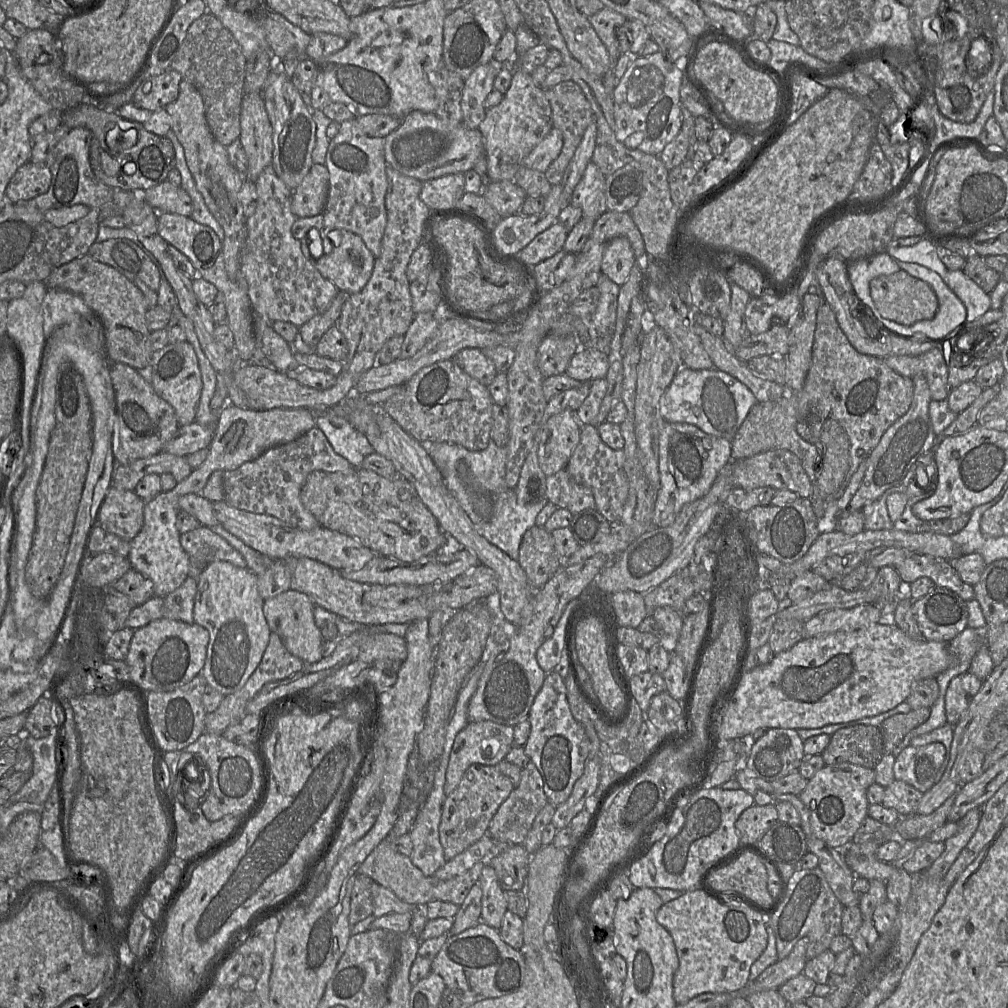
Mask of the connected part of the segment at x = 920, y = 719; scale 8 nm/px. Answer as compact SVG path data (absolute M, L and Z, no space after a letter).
M922 707L906 714L896 714L885 719L881 726L885 753L892 753L913 729L923 724L931 714L931 708Z

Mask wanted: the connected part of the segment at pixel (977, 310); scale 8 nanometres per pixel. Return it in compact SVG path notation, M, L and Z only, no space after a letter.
M949 270L944 282L966 307L966 322L972 322L991 309L991 298L963 270Z

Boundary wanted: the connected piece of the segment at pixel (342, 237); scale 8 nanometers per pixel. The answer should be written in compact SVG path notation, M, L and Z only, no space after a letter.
M332 229L328 237L334 246L329 252L323 252L323 255L315 258L309 248L310 237L307 235L300 239L301 250L304 256L321 273L321 275L330 280L339 291L346 294L355 294L360 292L369 281L374 268L375 257L366 247L363 239L350 231Z

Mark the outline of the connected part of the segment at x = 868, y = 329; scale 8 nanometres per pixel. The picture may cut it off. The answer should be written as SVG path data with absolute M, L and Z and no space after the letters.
M828 257L817 268L817 279L823 292L824 300L833 310L837 322L851 345L860 353L886 358L896 355L918 356L939 346L940 341L933 341L926 336L900 336L888 330L856 295L849 280L847 262L840 257Z

